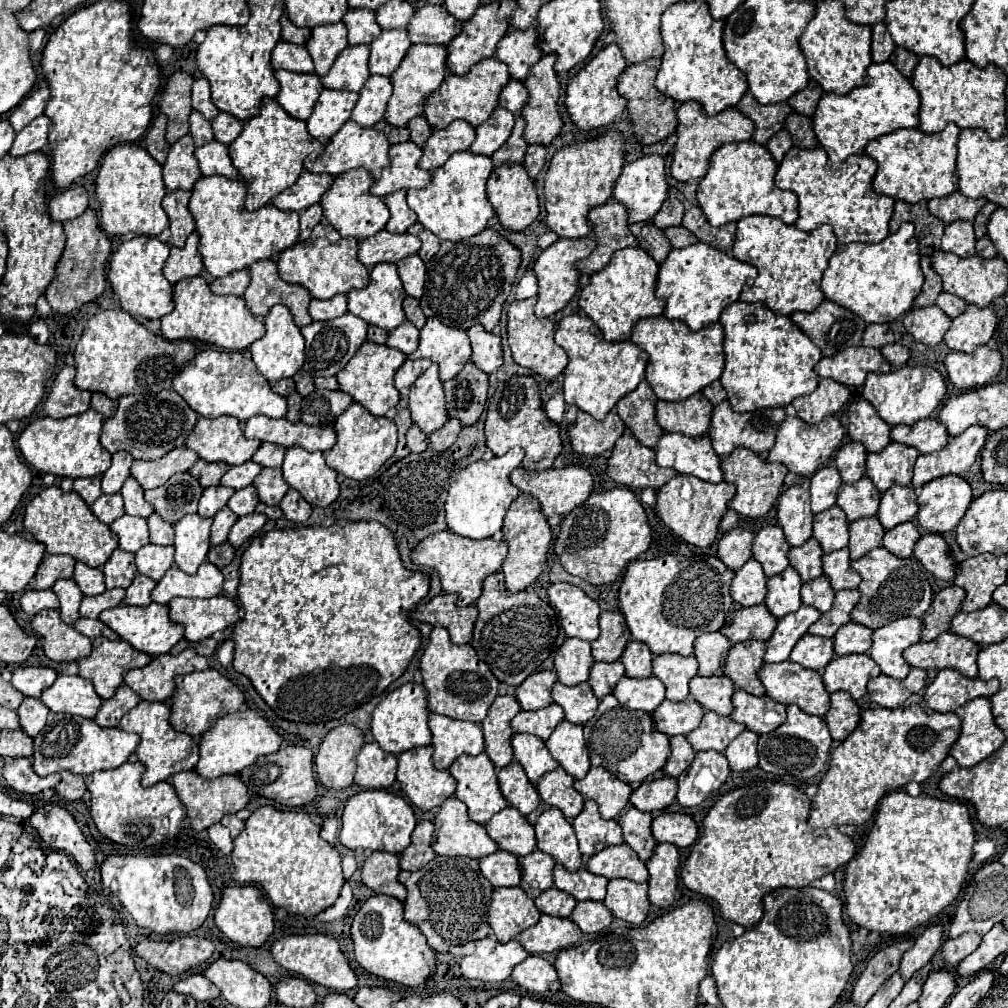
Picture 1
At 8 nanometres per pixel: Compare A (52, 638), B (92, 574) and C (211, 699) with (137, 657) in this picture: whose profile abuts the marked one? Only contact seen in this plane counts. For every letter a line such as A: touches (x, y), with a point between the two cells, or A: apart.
A: touches (86, 655)
B: apart
C: apart

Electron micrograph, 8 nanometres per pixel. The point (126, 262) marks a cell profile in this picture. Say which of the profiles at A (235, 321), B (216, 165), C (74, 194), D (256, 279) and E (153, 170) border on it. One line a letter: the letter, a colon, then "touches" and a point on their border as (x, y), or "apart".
A: touches (172, 302)
B: apart
C: apart
D: apart
E: touches (146, 235)

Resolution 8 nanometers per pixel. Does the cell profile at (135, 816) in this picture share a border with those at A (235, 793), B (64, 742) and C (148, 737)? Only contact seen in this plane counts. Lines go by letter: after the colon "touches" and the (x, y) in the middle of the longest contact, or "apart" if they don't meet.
A: touches (178, 797)
B: touches (109, 769)
C: touches (143, 771)

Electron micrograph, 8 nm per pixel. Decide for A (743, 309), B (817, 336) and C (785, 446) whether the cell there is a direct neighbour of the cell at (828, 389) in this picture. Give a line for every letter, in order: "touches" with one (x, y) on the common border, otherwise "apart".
A: touches (807, 394)
B: apart
C: touches (814, 423)

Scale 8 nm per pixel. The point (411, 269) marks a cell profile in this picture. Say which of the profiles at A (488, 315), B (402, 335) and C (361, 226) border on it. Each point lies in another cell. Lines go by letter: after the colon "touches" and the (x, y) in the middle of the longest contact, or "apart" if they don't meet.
A: touches (424, 280)
B: apart
C: apart

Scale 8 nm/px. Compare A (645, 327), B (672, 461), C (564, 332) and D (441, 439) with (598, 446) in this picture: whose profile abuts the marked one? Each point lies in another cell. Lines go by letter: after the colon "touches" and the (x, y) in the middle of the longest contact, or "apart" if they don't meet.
A: apart
B: apart
C: touches (593, 416)
D: apart

